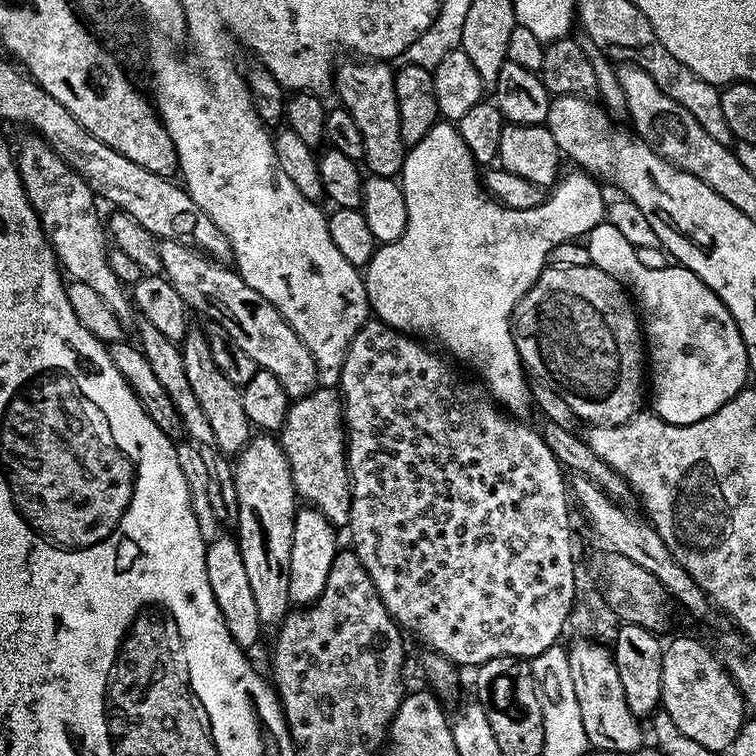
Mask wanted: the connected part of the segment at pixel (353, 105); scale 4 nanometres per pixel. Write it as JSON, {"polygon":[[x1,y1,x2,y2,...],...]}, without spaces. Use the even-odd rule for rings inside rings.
{"polygon":[[367,58,344,64,335,69,334,89,340,95,339,103,354,118,362,134,363,167,373,176,399,177,404,168,406,145,402,142,402,126,398,118,398,102,394,98,395,71,391,63]]}

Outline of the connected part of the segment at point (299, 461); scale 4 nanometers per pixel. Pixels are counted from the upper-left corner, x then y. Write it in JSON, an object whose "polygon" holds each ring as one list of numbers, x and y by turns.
{"polygon":[[320,386,306,398,291,401,278,439,290,462,297,497,324,514,331,524,347,525,352,519,352,477,348,475,346,405,339,391]]}

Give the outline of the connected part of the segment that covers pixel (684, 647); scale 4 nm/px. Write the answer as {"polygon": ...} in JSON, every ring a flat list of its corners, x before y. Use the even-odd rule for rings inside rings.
{"polygon":[[680,636,663,645,662,694,660,703,663,711,674,718,674,726,694,738,698,746,724,754,731,749,734,738,746,723,744,696,715,651,712,652,700,640,692,636]]}

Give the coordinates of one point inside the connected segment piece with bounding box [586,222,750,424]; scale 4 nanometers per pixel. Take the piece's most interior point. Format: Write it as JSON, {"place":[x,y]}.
{"place":[695,354]}

